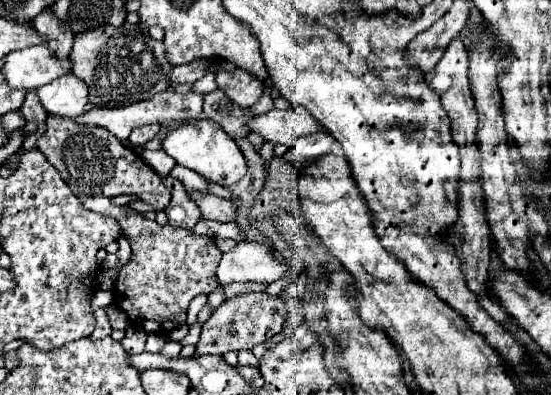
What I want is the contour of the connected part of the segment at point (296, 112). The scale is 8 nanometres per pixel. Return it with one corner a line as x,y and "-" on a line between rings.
289,108
289,110
269,110
265,114
253,116
247,122
249,130
259,134
263,140
273,144
285,144
287,148
295,146
299,136
307,136
317,132
319,122
305,108

